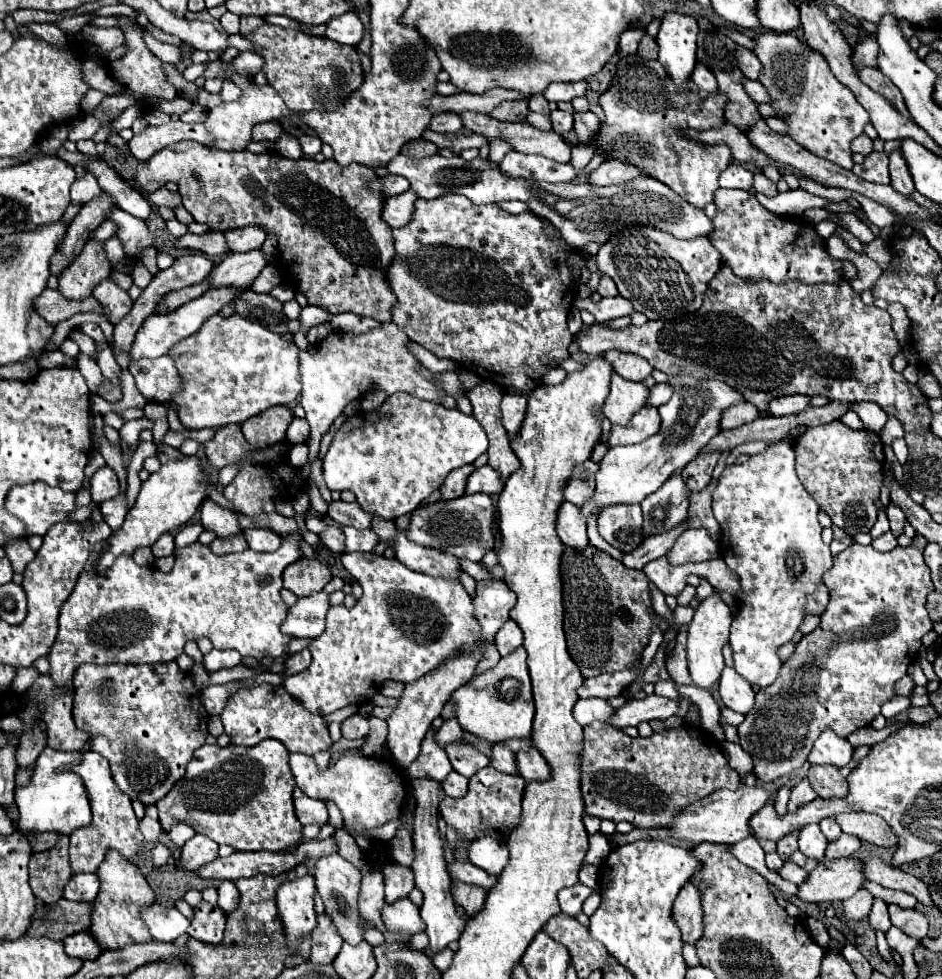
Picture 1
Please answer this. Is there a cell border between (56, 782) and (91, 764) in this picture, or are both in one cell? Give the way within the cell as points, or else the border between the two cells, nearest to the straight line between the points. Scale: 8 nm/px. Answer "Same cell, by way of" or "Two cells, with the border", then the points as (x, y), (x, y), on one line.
Two cells, with the border (69, 770), (79, 775), (79, 778), (82, 778), (92, 812), (90, 826), (74, 831), (69, 836)

